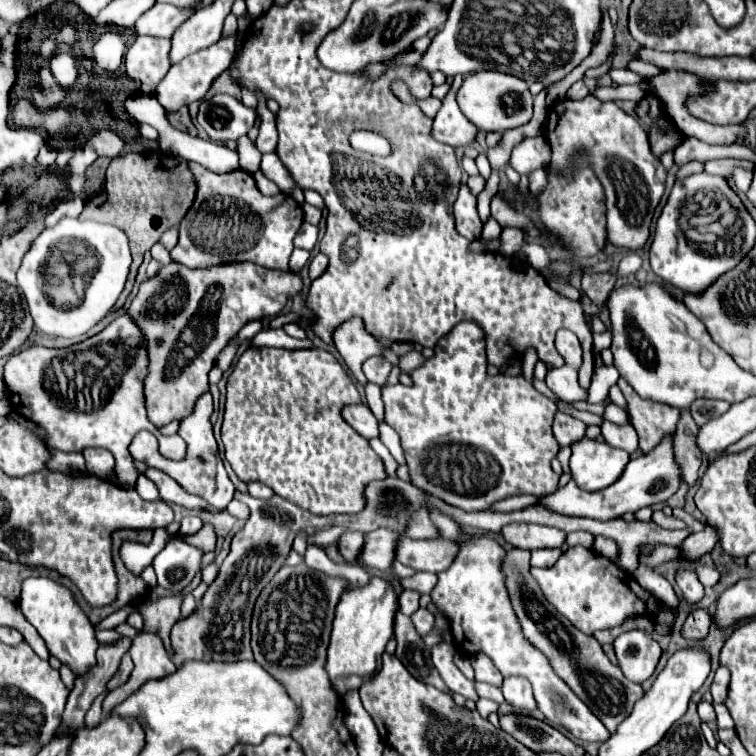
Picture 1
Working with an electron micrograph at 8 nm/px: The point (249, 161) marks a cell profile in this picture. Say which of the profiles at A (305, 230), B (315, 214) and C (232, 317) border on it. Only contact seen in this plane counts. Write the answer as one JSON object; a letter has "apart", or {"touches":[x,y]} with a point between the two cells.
{"A":"apart","B":"apart","C":"apart"}

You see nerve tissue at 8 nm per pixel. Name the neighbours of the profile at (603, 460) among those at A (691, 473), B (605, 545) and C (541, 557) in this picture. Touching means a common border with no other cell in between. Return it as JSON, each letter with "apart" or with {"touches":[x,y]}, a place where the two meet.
{"A":"apart","B":"apart","C":"apart"}

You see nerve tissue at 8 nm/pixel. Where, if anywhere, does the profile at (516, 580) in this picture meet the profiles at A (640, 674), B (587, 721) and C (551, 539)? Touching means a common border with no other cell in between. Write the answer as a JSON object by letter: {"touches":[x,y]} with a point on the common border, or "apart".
{"A":{"touches":[627,677]},"B":{"touches":[543,653]},"C":{"touches":[520,547]}}

